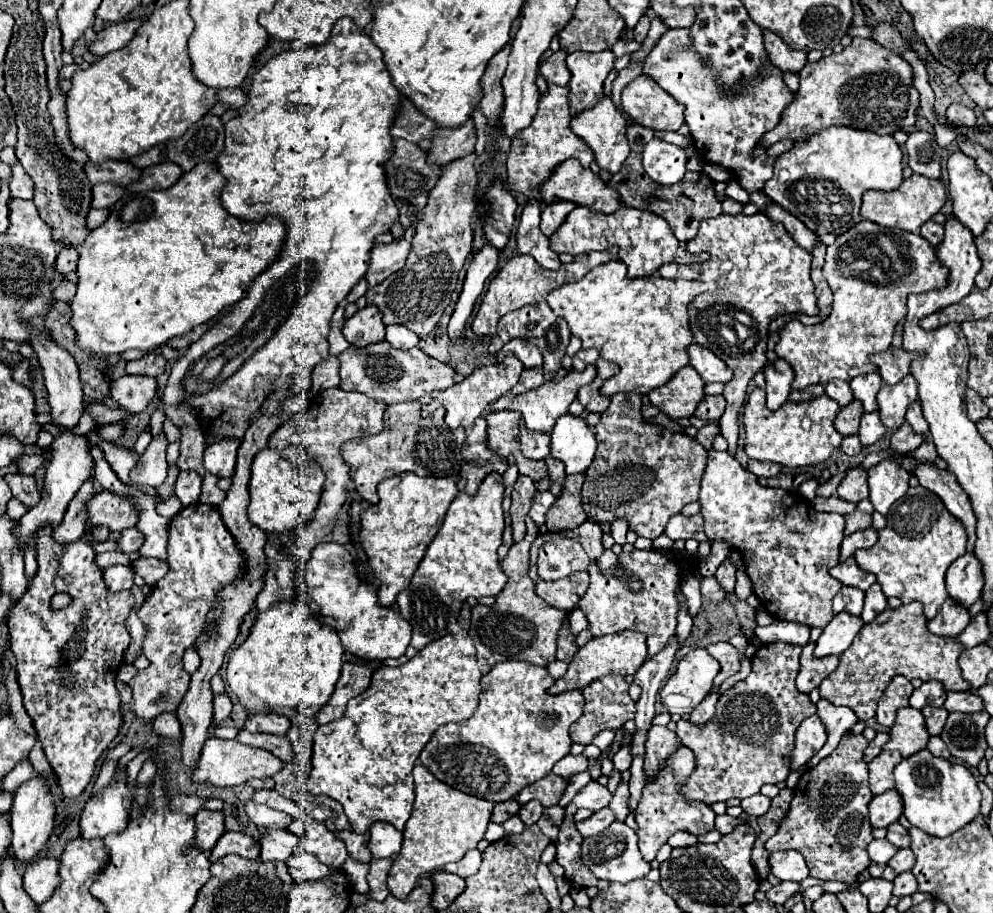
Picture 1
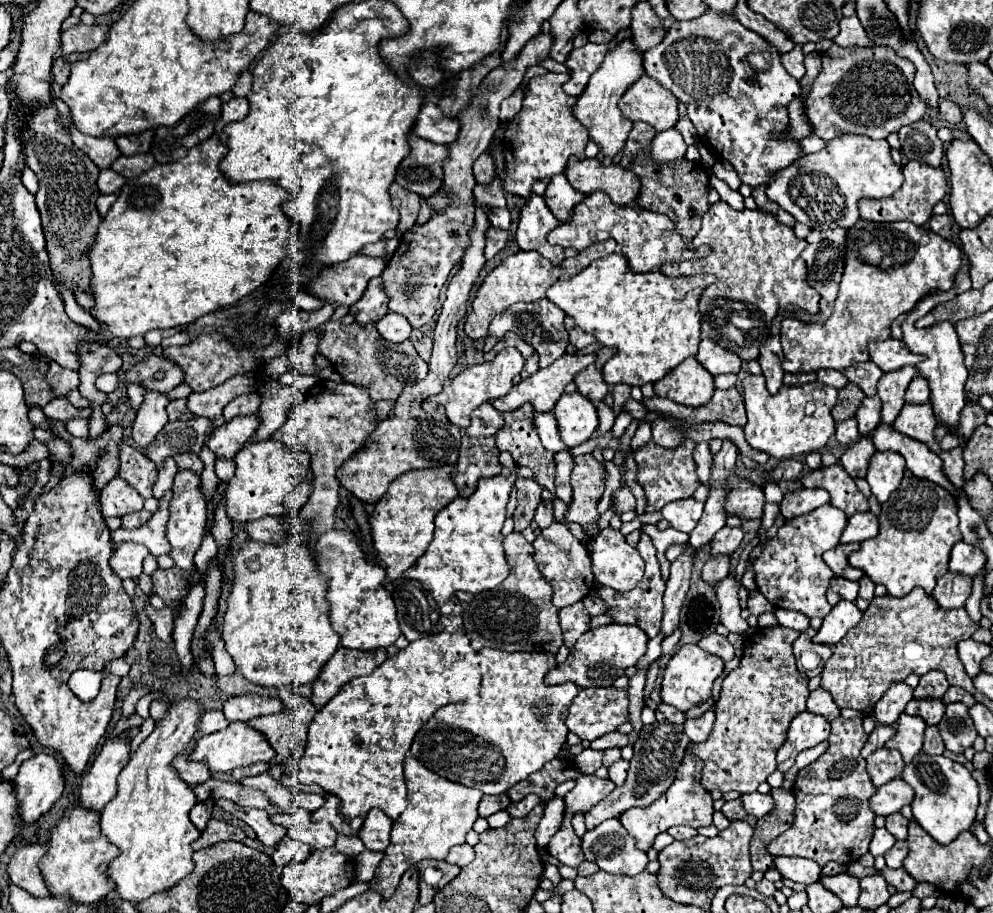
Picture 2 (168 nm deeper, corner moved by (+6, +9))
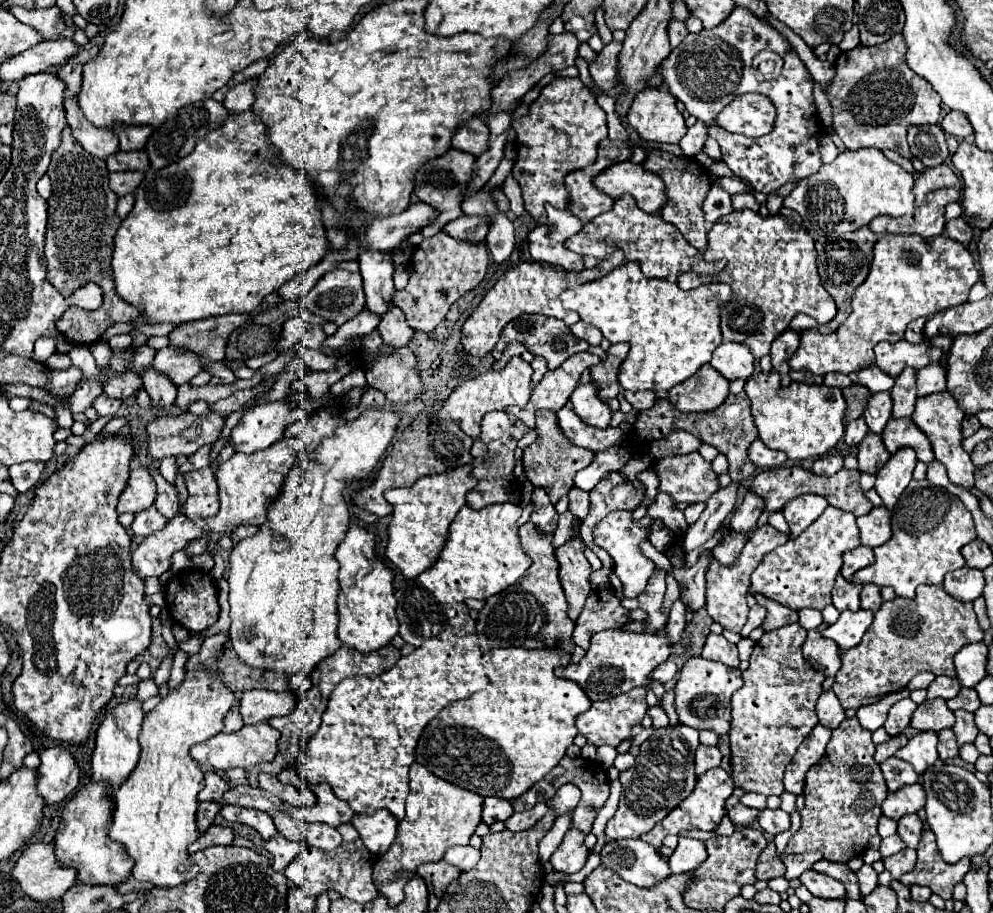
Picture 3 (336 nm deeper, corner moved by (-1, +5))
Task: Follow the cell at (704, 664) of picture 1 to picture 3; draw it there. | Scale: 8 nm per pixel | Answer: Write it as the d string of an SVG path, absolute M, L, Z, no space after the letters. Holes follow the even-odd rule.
M701 656L689 658L679 672L679 682L675 686L675 710L679 722L695 730L713 730L717 736L729 734L731 730L731 696L743 686L741 670L725 666L721 662L703 660Z

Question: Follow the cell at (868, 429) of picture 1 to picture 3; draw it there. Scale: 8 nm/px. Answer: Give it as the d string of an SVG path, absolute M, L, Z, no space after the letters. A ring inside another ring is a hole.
M879 392L869 398L863 418L871 432L875 432L875 434L883 432L887 420L891 418L891 408L893 408L893 400L891 400L889 392Z

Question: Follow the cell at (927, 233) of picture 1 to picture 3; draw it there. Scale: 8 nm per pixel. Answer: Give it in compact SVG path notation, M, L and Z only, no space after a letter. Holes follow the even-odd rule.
M955 218L955 220L949 220L947 222L947 228L945 228L945 234L961 244L969 244L973 240L973 228L963 220L963 218Z

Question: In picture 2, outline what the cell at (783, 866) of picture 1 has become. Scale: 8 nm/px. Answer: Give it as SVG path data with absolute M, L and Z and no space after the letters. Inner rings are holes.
M776 856L774 866L782 874L782 878L806 886L818 882L820 876L820 866L816 866L814 860L804 860L798 856Z

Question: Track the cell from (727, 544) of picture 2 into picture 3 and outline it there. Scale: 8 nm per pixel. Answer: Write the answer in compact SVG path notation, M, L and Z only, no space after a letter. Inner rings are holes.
M749 490L741 502L741 506L735 510L731 518L731 528L741 532L751 532L765 508L765 500L757 496L753 490Z

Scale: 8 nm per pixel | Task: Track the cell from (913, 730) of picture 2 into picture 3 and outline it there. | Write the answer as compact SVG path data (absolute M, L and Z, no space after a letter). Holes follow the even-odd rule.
M919 732L909 740L907 746L897 750L897 758L909 762L917 774L923 774L929 766L937 762L937 734L935 732Z

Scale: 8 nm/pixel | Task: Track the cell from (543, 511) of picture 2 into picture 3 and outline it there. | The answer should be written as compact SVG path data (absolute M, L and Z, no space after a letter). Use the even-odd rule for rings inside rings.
M565 512L565 514L561 514L559 516L559 526L557 526L557 530L555 530L555 540L553 540L553 544L555 544L555 548L559 548L559 546L563 546L567 540L571 540L571 538L575 538L577 534L575 534L575 516L571 514L571 512Z

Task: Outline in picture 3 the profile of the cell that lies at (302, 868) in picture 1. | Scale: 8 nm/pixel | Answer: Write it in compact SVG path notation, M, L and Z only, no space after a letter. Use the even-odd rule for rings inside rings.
M279 834L273 836L271 840L263 842L263 848L273 856L273 868L277 872L283 872L291 864L291 860L301 852L299 842L291 842Z

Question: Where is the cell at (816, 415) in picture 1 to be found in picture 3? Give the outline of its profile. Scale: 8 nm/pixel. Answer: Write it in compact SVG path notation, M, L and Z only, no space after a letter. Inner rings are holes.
M761 372L747 378L745 394L751 400L759 438L765 446L785 452L791 460L819 458L827 454L845 434L845 398L839 388L805 382L791 382L787 388L781 388L781 376L777 372Z

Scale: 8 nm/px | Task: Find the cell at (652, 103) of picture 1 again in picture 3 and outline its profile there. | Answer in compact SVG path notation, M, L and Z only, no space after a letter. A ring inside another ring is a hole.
M641 90L631 102L627 120L641 140L655 144L679 144L687 126L675 106L675 96L661 90Z

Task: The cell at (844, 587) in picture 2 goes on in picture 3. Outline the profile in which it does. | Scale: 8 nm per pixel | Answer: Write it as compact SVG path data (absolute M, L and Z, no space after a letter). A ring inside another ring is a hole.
M841 574L835 580L833 588L833 606L843 612L843 610L859 610L859 592L863 586L853 584L845 580Z

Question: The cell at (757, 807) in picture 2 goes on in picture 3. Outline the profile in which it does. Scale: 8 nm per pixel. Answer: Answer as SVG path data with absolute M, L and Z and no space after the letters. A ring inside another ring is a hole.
M765 808L765 810L761 810L761 814L759 814L757 820L759 820L761 830L767 832L767 834L771 834L771 836L777 836L779 832L785 832L785 830L791 828L789 814L783 812L781 808L779 808L779 810L769 810L769 808Z

